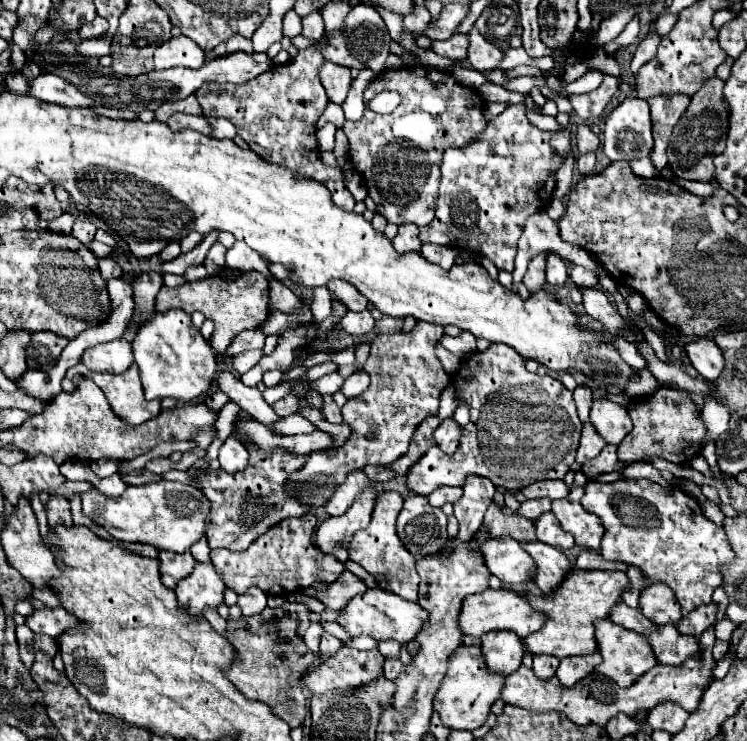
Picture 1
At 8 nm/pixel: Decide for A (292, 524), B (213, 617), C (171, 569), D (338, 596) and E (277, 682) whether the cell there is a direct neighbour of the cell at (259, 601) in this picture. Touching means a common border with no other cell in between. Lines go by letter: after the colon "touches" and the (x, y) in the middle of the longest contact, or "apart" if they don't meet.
A: touches (256, 586)
B: apart
C: apart
D: apart
E: touches (256, 614)

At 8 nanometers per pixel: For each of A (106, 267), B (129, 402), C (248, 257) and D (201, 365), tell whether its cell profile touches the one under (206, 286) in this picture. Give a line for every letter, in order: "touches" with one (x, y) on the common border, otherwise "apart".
A: apart
B: apart
C: touches (257, 272)
D: touches (212, 346)

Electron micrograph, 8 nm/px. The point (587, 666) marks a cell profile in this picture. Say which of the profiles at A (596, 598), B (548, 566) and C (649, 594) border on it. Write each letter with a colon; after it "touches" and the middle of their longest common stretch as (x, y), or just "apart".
A: touches (578, 654)
B: apart
C: apart

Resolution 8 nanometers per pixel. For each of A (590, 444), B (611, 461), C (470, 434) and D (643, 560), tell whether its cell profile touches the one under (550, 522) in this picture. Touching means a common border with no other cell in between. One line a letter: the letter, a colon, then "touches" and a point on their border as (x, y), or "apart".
A: apart
B: apart
C: apart
D: apart

